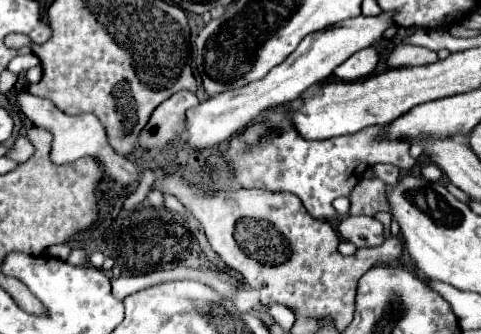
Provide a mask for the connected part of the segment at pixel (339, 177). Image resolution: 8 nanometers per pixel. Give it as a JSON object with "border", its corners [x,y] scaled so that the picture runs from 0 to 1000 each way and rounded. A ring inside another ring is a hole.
{"border":[[[565,326],[553,338],[553,362],[541,374],[520,374],[511,380],[499,404],[478,416],[470,470],[478,482],[478,500],[486,506],[486,542],[507,560],[507,566],[549,566],[549,572],[599,572],[624,590],[632,608],[636,632],[665,656],[665,662],[707,662],[719,644],[707,644],[694,620],[690,602],[699,590],[723,590],[736,554],[748,542],[744,518],[757,518],[765,500],[782,488],[811,488],[823,494],[836,512],[848,512],[865,494],[865,482],[852,470],[852,422],[782,422],[778,410],[798,386],[802,374],[790,380],[761,380],[736,404],[715,404],[715,410],[694,410],[694,416],[669,416],[669,422],[640,422],[628,416],[603,374],[599,362],[599,332],[590,326]]]}

